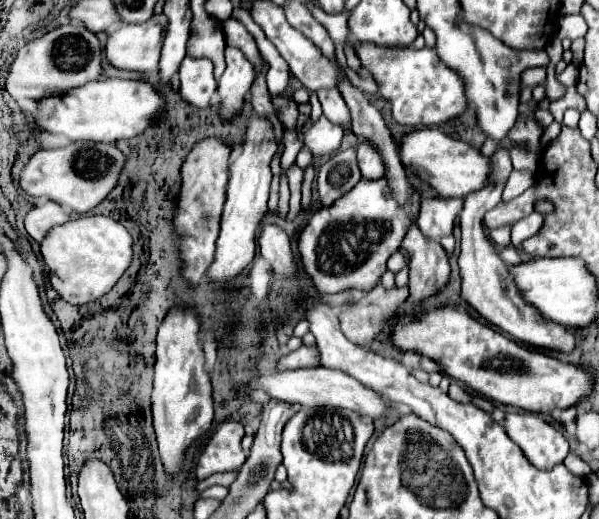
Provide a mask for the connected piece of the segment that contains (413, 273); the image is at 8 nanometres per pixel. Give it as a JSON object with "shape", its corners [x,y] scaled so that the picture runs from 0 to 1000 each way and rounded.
{"shape":[[[693,432],[673,462],[673,482],[683,489],[683,582],[703,586],[746,551],[750,493],[733,466],[713,462]]]}

